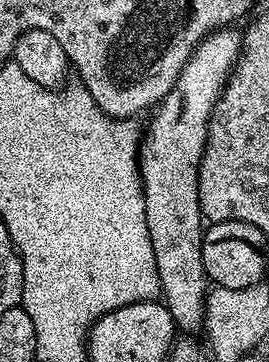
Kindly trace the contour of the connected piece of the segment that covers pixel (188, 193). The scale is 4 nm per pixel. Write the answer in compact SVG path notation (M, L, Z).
M229 26L226 28L219 28L216 32L212 32L207 36L203 42L192 51L192 56L186 62L186 66L182 70L182 74L178 74L178 82L170 90L170 94L166 94L166 98L160 101L158 107L155 109L154 115L156 117L152 120L152 125L149 126L148 132L143 133L138 159L140 161L140 185L144 187L144 213L146 214L146 230L150 230L150 246L154 246L154 262L158 270L158 282L160 283L160 296L162 302L170 310L170 314L174 318L177 329L184 334L192 334L195 328L199 329L204 322L204 305L207 301L210 291L210 281L206 274L206 266L202 262L202 242L204 241L205 225L202 223L200 215L200 203L198 202L198 174L200 173L200 163L202 162L202 154L204 153L204 146L206 144L206 134L208 133L208 123L212 117L214 106L220 100L220 91L223 90L224 85L228 82L228 77L232 75L232 66L236 59L240 57L240 46L242 43L242 36L239 31L235 32L235 27Z

